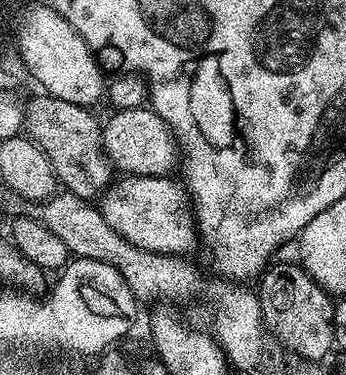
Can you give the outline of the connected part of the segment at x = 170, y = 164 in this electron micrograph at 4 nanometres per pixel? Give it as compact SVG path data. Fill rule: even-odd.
M137 106L111 115L102 126L102 146L106 149L106 156L115 171L122 170L118 172L126 176L147 174L153 178L175 173L180 162L180 147L166 121L153 108Z

